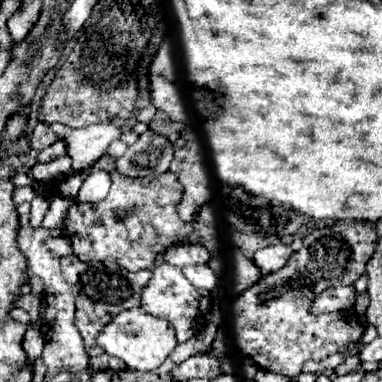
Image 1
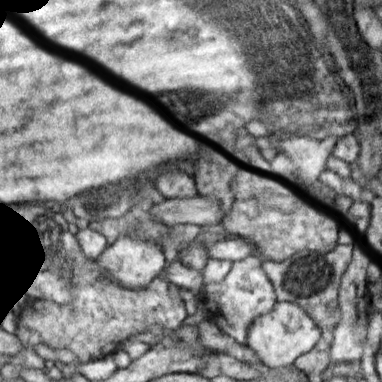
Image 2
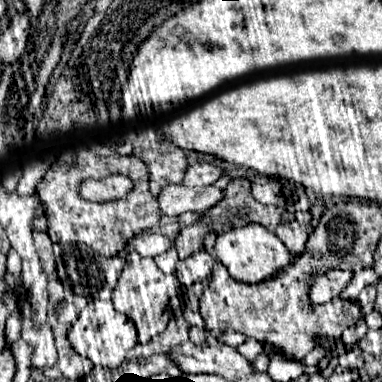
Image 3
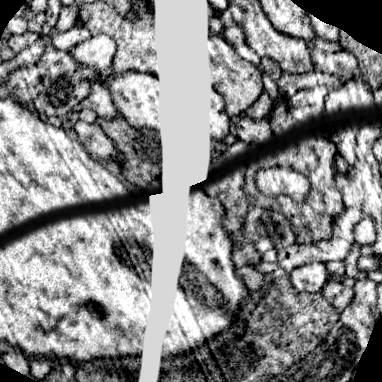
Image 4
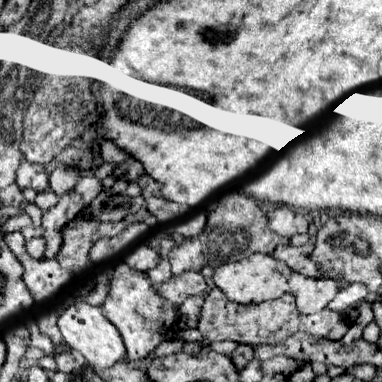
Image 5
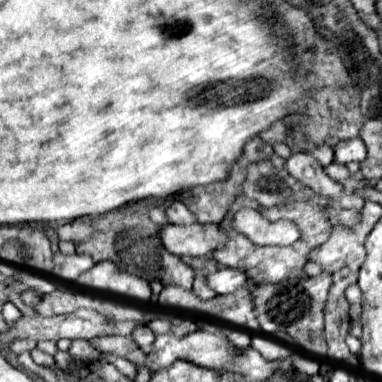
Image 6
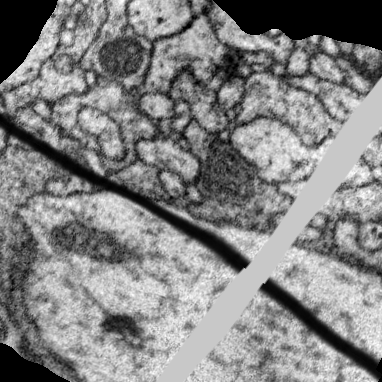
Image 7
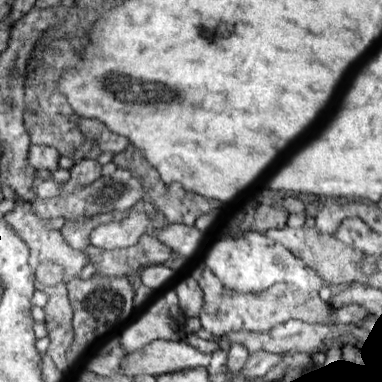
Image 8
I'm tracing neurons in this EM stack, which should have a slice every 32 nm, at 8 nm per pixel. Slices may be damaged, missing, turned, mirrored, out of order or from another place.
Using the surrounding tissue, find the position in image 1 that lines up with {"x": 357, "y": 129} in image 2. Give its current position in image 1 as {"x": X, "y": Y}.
{"x": 32, "y": 119}

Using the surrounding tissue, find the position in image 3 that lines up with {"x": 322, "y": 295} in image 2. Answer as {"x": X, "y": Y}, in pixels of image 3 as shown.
{"x": 65, "y": 294}

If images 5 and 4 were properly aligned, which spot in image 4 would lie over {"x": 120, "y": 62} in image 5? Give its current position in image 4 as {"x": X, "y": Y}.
{"x": 213, "y": 336}

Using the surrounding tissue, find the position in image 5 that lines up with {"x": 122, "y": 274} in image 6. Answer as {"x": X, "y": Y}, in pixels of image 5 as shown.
{"x": 242, "y": 264}

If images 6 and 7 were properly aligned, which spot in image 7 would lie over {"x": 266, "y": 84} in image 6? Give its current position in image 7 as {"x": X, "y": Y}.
{"x": 68, "y": 236}

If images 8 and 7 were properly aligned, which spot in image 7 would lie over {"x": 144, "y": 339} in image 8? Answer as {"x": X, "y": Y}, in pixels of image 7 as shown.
{"x": 209, "y": 33}

